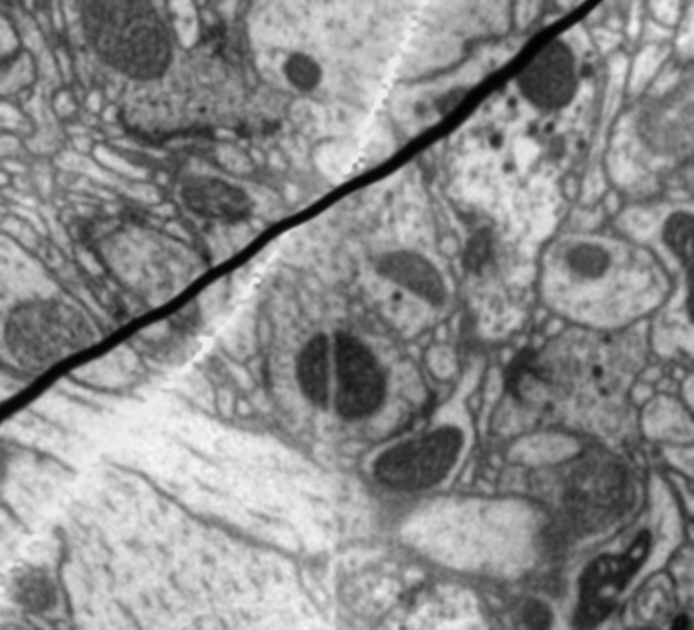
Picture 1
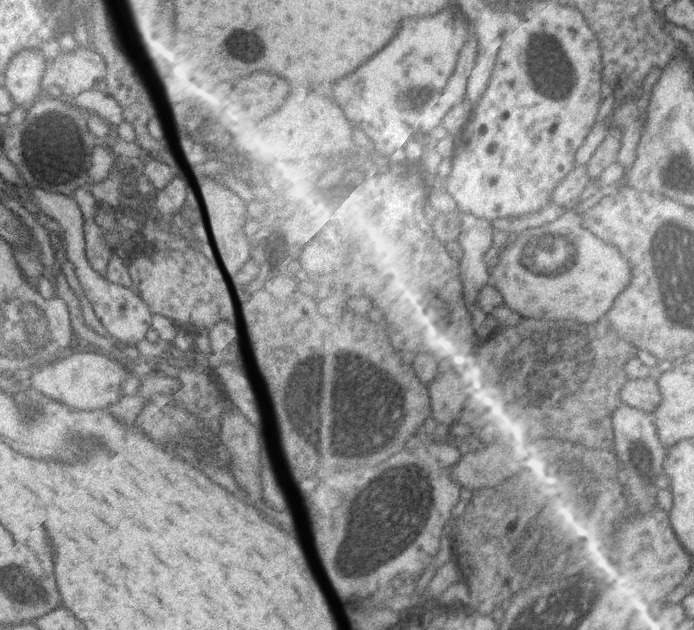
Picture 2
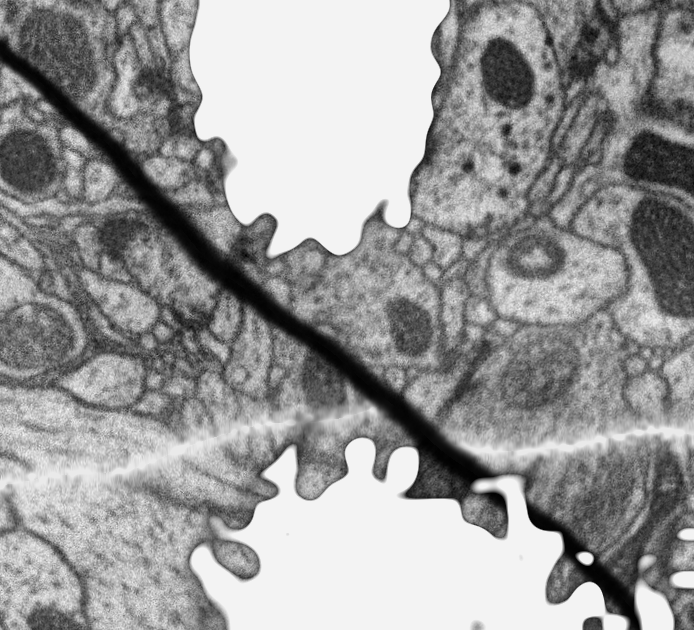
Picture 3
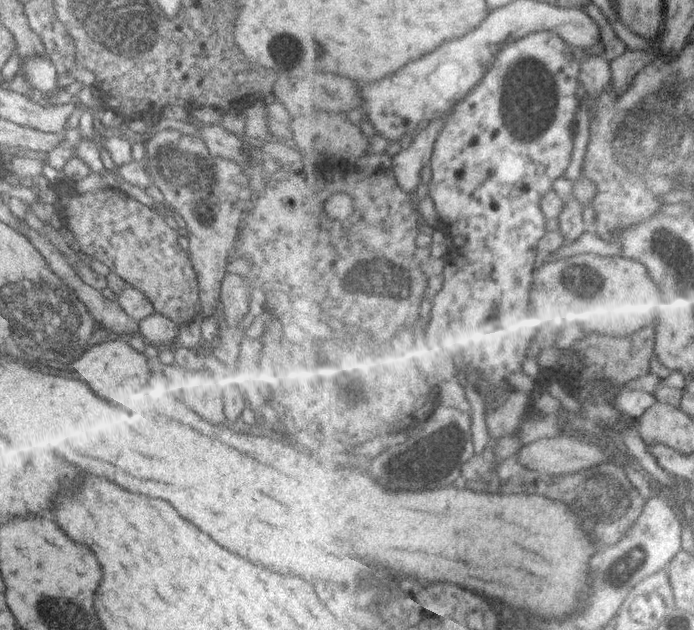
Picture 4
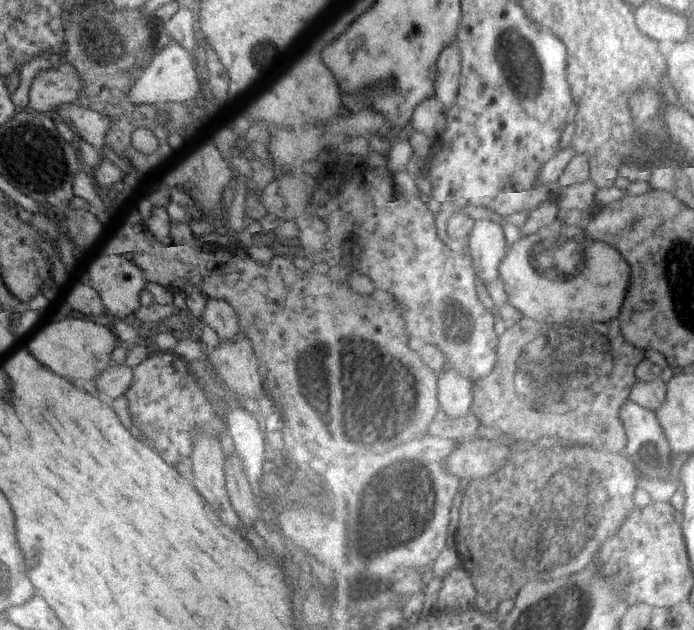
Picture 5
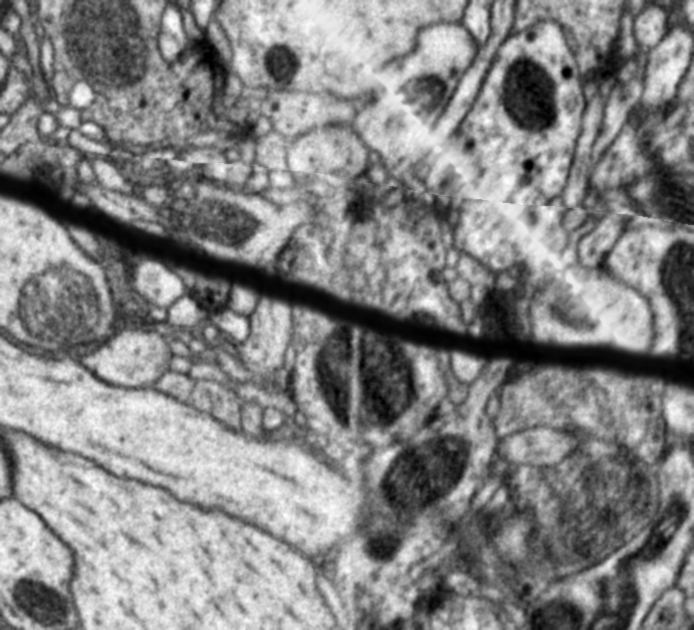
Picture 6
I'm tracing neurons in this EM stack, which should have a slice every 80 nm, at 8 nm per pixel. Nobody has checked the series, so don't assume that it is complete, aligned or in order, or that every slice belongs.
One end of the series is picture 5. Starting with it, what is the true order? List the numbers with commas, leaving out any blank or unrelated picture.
5, 2, 3, 6, 1, 4

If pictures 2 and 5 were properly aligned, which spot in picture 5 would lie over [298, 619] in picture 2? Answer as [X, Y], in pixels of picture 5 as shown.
[270, 622]

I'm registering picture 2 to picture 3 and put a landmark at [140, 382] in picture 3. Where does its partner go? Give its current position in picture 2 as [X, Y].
[134, 385]

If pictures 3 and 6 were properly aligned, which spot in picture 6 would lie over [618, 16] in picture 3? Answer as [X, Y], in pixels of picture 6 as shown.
[645, 47]

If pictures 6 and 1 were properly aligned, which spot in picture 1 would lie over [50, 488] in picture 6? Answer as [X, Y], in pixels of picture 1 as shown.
[13, 482]

